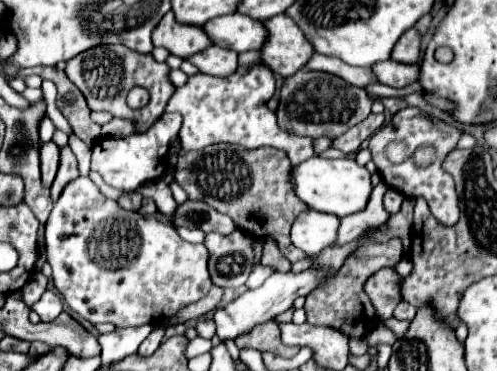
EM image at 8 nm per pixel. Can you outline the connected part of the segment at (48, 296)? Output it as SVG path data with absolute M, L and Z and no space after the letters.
M47 290L41 296L41 300L37 304L33 304L31 310L35 310L41 316L41 322L53 322L63 310L63 300L61 300L61 296L57 292Z

